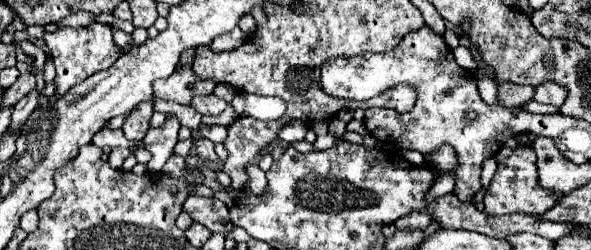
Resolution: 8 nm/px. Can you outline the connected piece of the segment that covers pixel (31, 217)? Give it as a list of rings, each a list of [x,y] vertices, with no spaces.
[[[33,209],[22,215],[19,226],[27,233],[32,233],[37,229],[39,217],[37,210]]]

